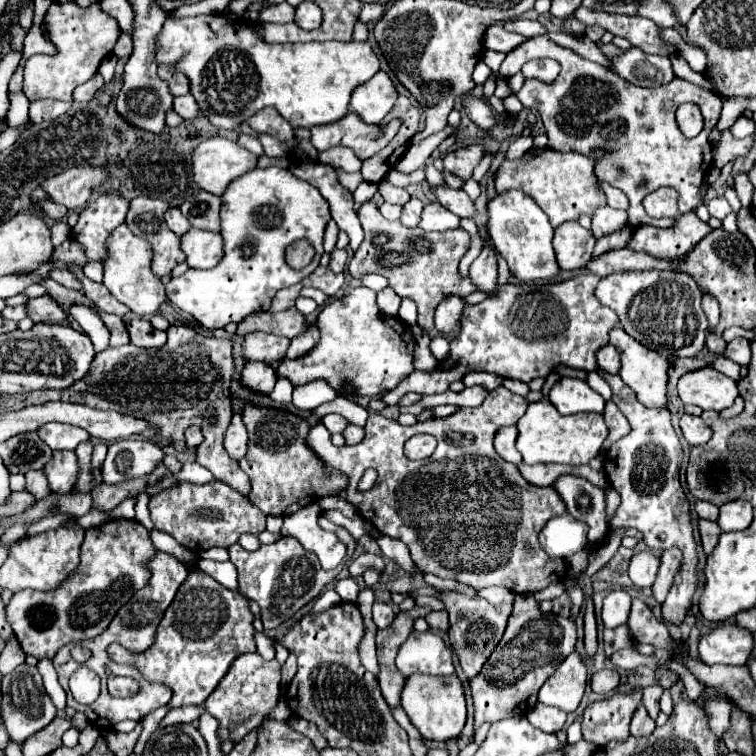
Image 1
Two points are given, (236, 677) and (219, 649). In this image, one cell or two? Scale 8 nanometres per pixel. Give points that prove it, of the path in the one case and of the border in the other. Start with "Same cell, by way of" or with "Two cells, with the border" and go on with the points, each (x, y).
Two cells, with the border (204, 704), (206, 699), (217, 690), (217, 686), (225, 678), (232, 663), (240, 655), (256, 652)

